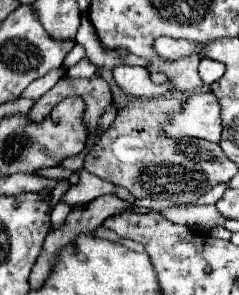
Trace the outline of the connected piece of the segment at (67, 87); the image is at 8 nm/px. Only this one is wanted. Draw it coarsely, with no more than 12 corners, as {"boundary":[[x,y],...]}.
{"boundary":[[63,76],[29,112],[41,122],[69,96],[87,104],[83,120],[89,134],[111,102],[111,88],[101,76]]}

